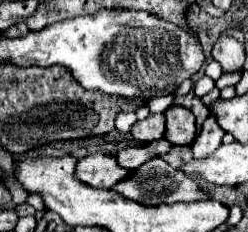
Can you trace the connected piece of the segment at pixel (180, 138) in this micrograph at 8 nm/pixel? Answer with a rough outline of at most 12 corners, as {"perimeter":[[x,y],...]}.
{"perimeter":[[171,105],[165,139],[185,147],[195,141],[197,127],[189,109]]}

